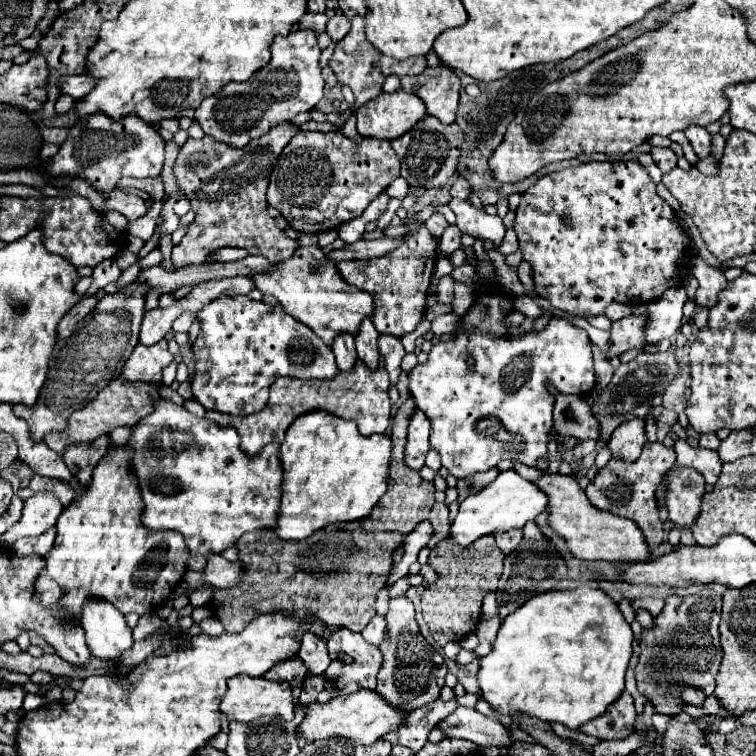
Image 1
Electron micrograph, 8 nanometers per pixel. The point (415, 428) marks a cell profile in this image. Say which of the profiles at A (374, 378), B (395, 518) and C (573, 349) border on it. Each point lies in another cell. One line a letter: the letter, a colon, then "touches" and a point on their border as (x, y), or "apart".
A: apart
B: touches (406, 442)
C: touches (428, 423)

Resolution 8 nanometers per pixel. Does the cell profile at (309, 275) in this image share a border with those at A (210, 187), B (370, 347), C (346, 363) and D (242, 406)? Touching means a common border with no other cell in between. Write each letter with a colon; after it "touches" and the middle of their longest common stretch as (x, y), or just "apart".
A: touches (286, 259)
B: touches (360, 324)
C: touches (341, 332)
D: touches (304, 324)

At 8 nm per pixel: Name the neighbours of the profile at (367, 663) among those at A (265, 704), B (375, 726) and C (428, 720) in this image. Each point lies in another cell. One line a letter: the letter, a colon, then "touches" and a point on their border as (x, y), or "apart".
A: apart
B: touches (354, 692)
C: apart

